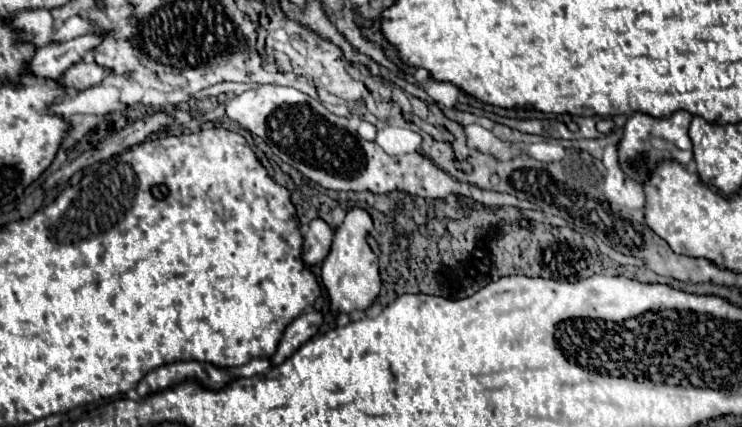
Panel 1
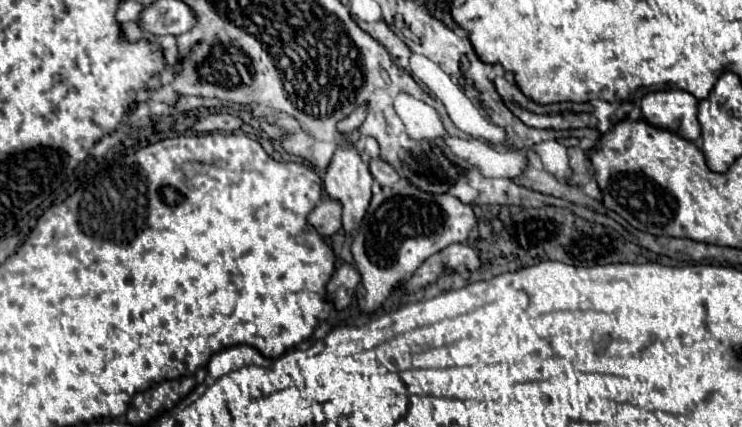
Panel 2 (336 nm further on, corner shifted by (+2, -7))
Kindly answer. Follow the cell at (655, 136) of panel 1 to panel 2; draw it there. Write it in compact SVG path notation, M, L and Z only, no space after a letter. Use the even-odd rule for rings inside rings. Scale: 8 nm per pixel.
M666 90L652 92L642 98L642 120L680 134L690 142L698 142L700 124L698 124L698 100L684 90Z

